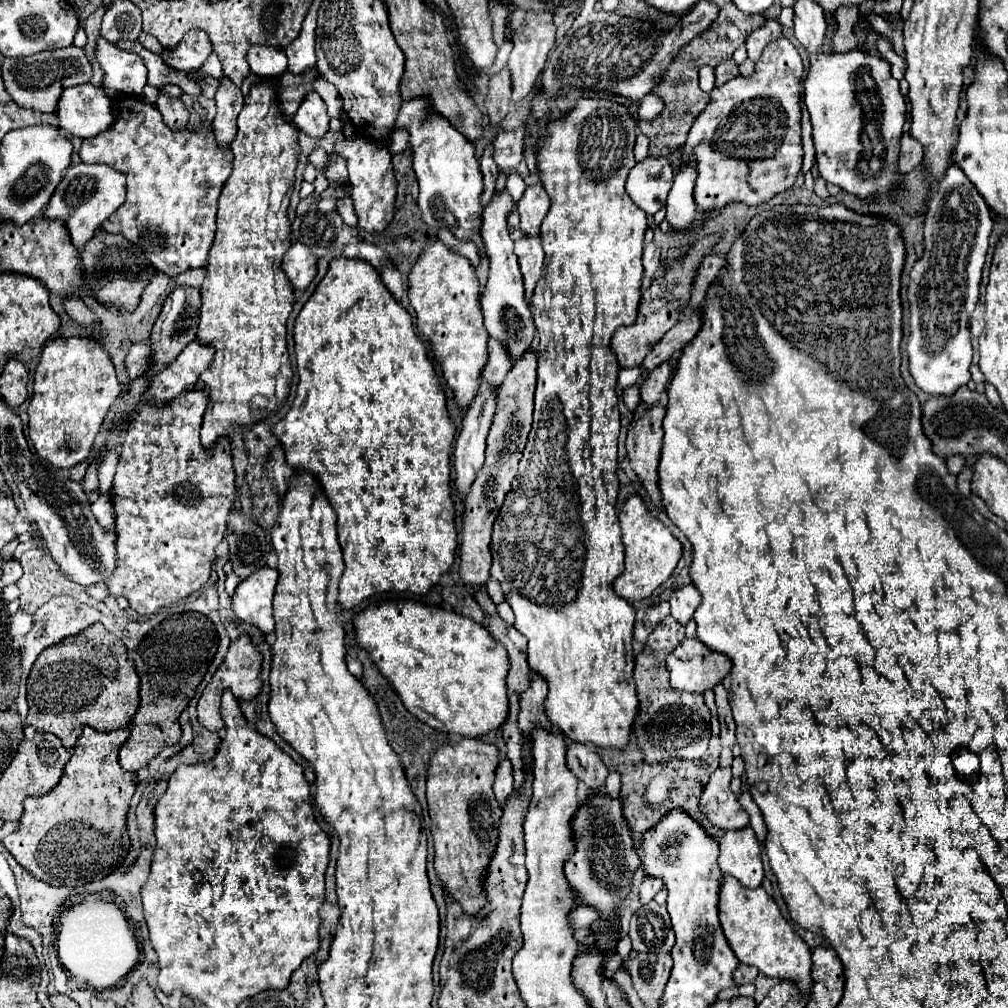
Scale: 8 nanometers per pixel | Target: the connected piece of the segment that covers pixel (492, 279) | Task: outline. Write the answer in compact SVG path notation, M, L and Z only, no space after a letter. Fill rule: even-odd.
M506 190L496 192L492 196L492 200L488 202L488 206L484 208L482 240L484 240L484 248L486 248L484 252L490 256L490 276L488 276L488 284L482 294L480 306L484 312L484 326L486 326L488 334L496 340L502 340L506 344L506 348L510 348L514 360L518 360L518 356L522 352L526 352L526 348L530 348L530 344L534 342L536 326L532 322L532 312L528 310L526 300L524 300L522 272L520 272L516 256L514 256L514 242L510 240L508 228L506 228L506 218L510 216L512 210L514 210L514 200L512 200L512 196L508 196Z

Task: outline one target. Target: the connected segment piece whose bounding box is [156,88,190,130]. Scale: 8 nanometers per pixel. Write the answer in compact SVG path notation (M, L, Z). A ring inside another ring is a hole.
M162 88L158 90L158 98L156 98L156 106L160 110L160 114L164 116L164 124L174 128L174 130L182 130L188 122L190 112L186 110L186 106L182 104L180 98L174 98L170 94L166 94Z

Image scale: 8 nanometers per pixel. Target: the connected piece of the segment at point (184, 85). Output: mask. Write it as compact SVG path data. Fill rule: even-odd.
M122 40L122 42L116 43L116 46L122 50L138 52L144 58L144 64L148 68L148 84L152 84L156 88L166 86L166 84L176 84L176 86L180 86L184 90L184 94L190 94L190 96L198 96L200 94L196 82L192 82L184 72L168 68L160 54L152 54L150 50L140 46L140 42Z

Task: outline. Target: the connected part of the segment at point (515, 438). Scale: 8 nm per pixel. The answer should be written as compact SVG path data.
M534 346L514 364L514 368L508 372L506 380L502 382L502 388L498 390L498 410L494 416L494 424L488 434L488 446L486 446L486 462L482 470L478 472L464 504L464 524L462 524L462 546L460 546L460 576L470 588L484 586L490 578L490 566L492 566L492 552L490 552L490 540L492 540L492 526L496 522L496 516L504 504L504 496L512 488L512 480L518 472L518 462L522 458L530 428L532 428L532 410L534 410L534 390L536 390L536 350Z

